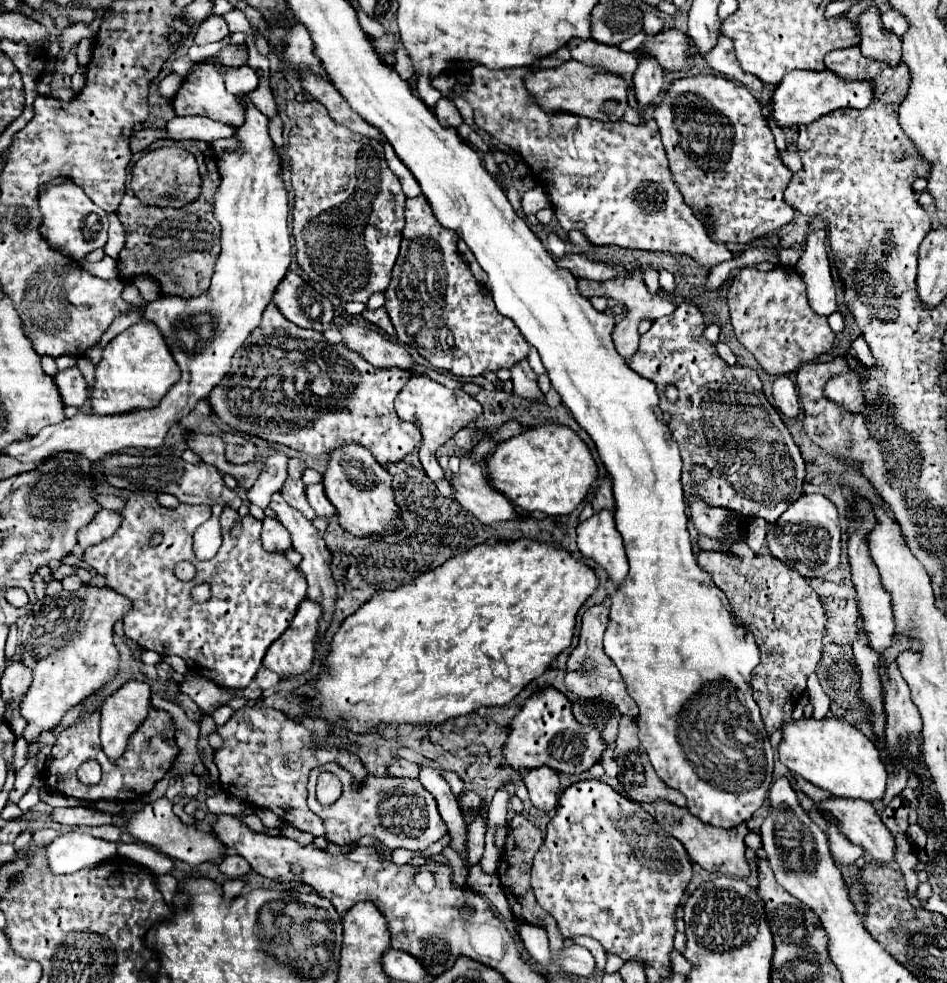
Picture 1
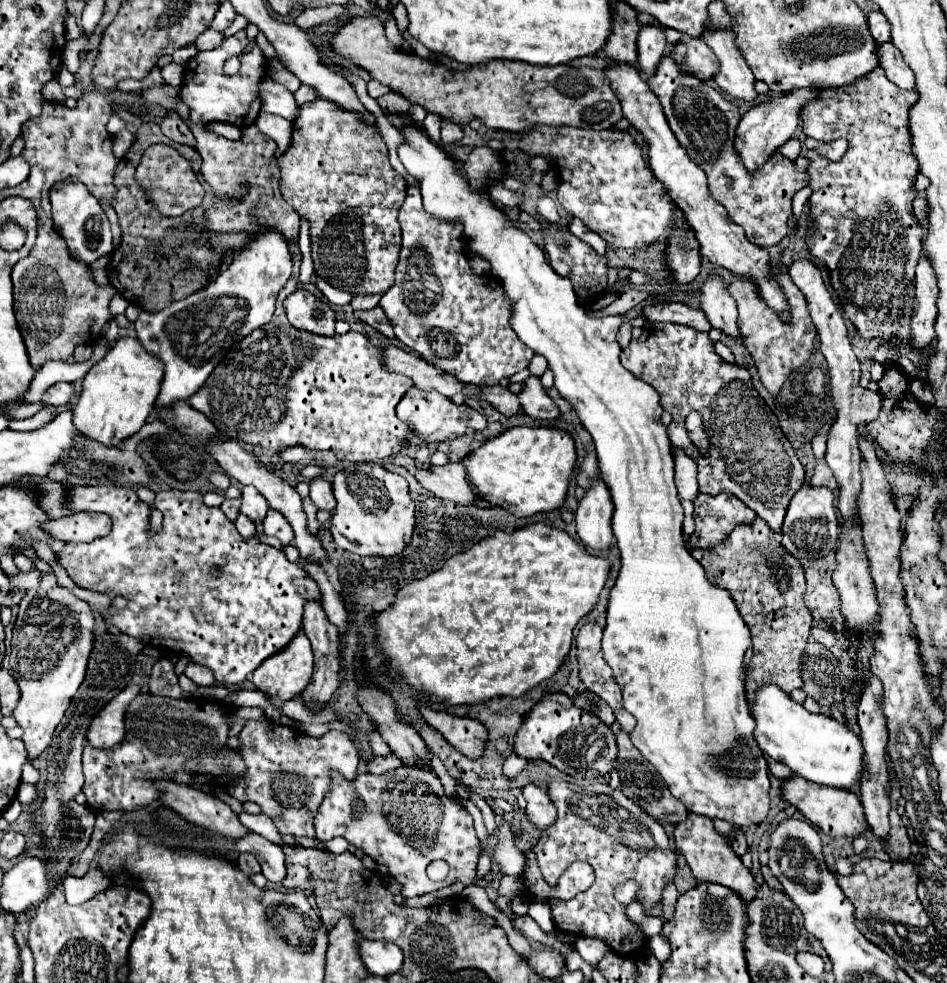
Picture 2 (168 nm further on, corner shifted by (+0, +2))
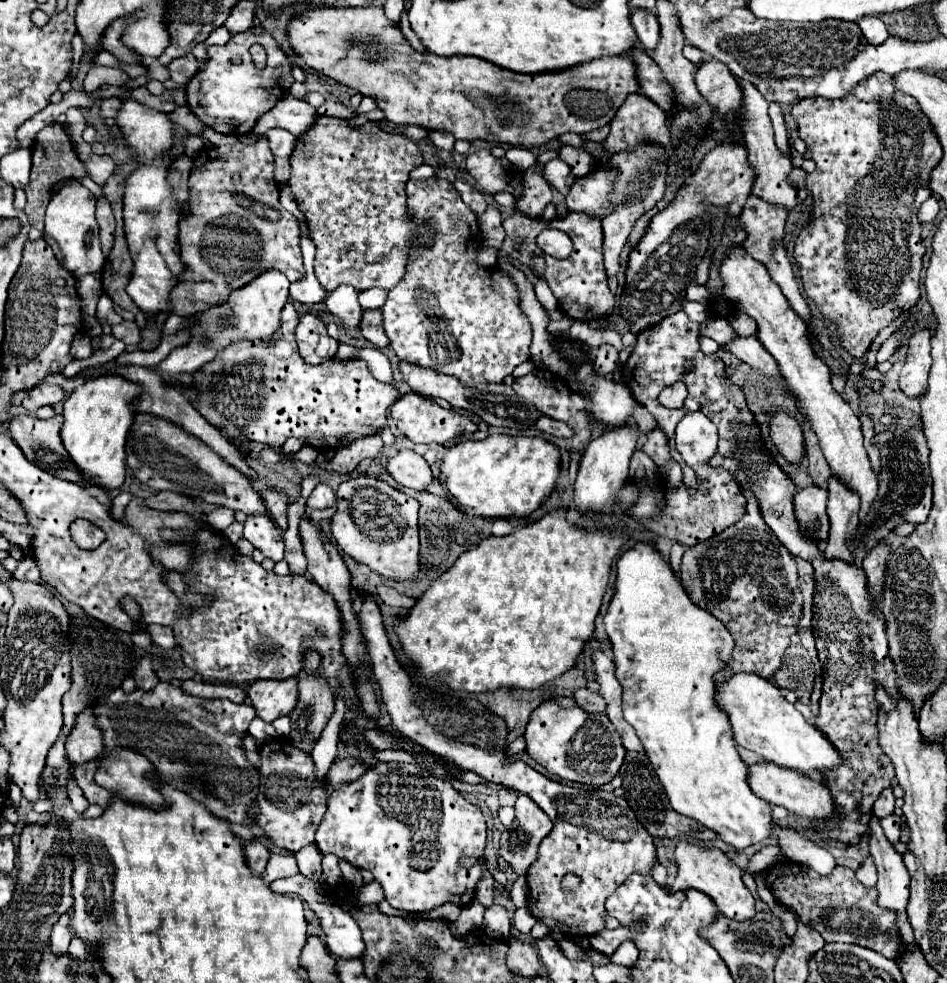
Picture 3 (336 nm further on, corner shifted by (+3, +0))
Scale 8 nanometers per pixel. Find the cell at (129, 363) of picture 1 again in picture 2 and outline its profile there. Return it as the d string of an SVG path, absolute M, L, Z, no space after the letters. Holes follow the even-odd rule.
M118 339L108 355L84 377L80 399L72 407L72 423L80 435L106 447L116 447L142 429L154 409L160 383L162 365L158 359L154 359L154 355L150 355L138 339Z

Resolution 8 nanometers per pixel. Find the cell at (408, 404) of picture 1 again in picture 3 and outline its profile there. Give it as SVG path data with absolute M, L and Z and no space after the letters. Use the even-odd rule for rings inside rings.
M405 393L403 397L399 397L399 401L391 407L391 419L395 421L397 429L403 435L407 435L413 443L447 443L455 437L477 431L477 425L469 417L453 409L443 409L435 401L421 397L417 393Z

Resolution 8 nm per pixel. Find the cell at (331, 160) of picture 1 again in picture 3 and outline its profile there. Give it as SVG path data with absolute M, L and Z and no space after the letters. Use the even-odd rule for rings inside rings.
M313 123L309 131L297 137L297 145L291 153L289 187L309 221L311 239L317 247L315 275L325 291L331 293L343 283L353 285L357 291L371 287L391 291L401 281L409 255L407 241L413 237L413 225L405 211L405 185L417 161L423 161L423 157L411 139L399 133L387 133L377 125L351 129L345 123Z

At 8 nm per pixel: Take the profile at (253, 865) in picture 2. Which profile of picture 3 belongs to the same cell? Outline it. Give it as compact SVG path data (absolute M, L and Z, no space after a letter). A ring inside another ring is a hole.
M247 843L245 845L245 863L253 875L261 875L265 871L267 859L269 859L269 849L261 843Z

